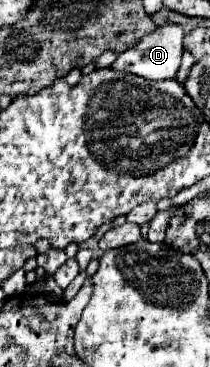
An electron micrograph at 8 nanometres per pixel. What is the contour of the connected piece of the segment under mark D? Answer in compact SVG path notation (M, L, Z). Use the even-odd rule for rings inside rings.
M166 22L156 26L154 32L146 34L144 38L140 38L132 48L124 50L122 54L118 54L116 62L112 64L114 70L122 70L122 72L130 72L136 76L144 76L148 80L168 80L168 78L176 78L176 72L180 68L180 60L182 60L182 46L184 40L184 28L182 24L174 24L174 22Z

